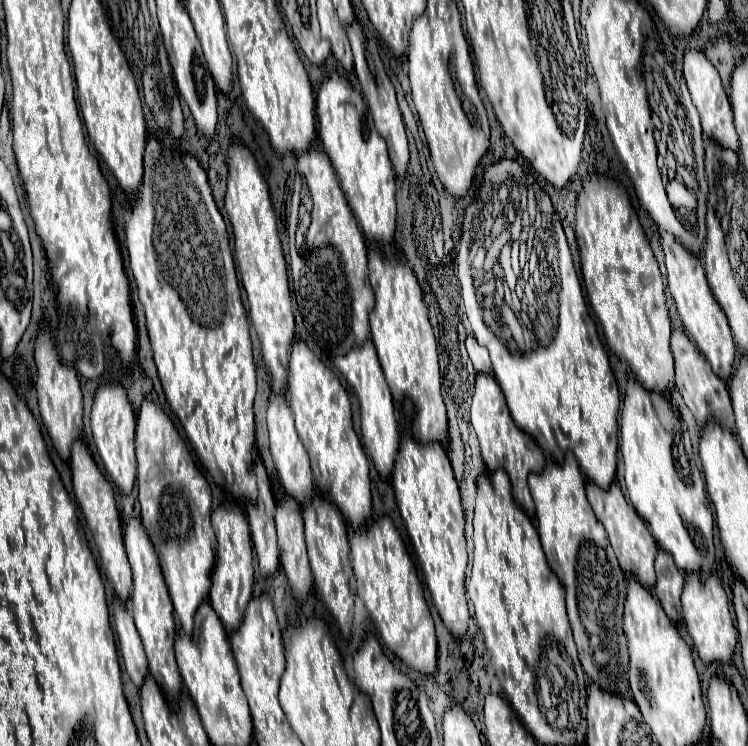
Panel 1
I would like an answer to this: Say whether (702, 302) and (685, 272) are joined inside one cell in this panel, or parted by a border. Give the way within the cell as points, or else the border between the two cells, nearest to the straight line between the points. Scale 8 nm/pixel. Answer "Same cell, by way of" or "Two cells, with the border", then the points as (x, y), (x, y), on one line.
Same cell, by way of (693, 287)

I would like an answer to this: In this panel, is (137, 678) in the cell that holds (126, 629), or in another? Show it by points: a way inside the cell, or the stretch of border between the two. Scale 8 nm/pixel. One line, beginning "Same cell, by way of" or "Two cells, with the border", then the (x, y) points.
Same cell, by way of (128, 654)

